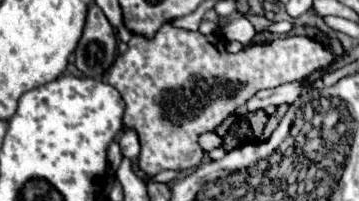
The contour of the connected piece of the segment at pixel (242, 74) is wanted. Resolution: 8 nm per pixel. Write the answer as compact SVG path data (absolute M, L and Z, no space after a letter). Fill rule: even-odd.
M165 24L151 40L133 36L127 52L117 56L117 60L113 62L107 82L119 90L119 94L127 104L127 110L123 116L125 126L133 128L139 136L141 154L137 158L137 164L143 172L153 176L167 168L181 172L181 170L191 170L199 166L205 152L201 150L197 140L203 132L211 132L213 128L217 128L227 116L235 112L235 108L245 104L255 92L263 88L275 88L287 82L303 80L311 72L327 68L331 62L333 62L333 54L321 42L311 40L307 36L275 38L269 44L251 46L237 54L229 54L229 52L221 52L215 44L211 44L211 38L199 32Z

